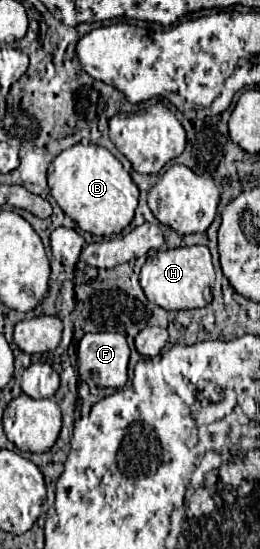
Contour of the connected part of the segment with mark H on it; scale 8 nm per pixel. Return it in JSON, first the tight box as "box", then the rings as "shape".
{"box":[140,246,214,312],"shape":[[[206,246],[172,248],[164,252],[158,250],[154,256],[148,256],[146,264],[142,266],[140,286],[150,302],[162,306],[168,312],[206,306],[206,294],[214,286],[214,266],[210,250]]]}

